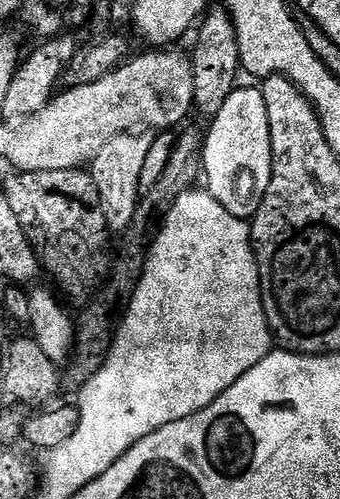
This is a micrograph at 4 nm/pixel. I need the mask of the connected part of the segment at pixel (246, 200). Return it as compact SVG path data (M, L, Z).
M237 86L235 91L226 97L226 105L210 121L212 127L204 135L204 169L203 178L208 179L206 190L219 201L236 219L251 220L258 213L266 193L270 189L272 176L272 142L270 141L270 117L266 113L264 92L259 86Z

